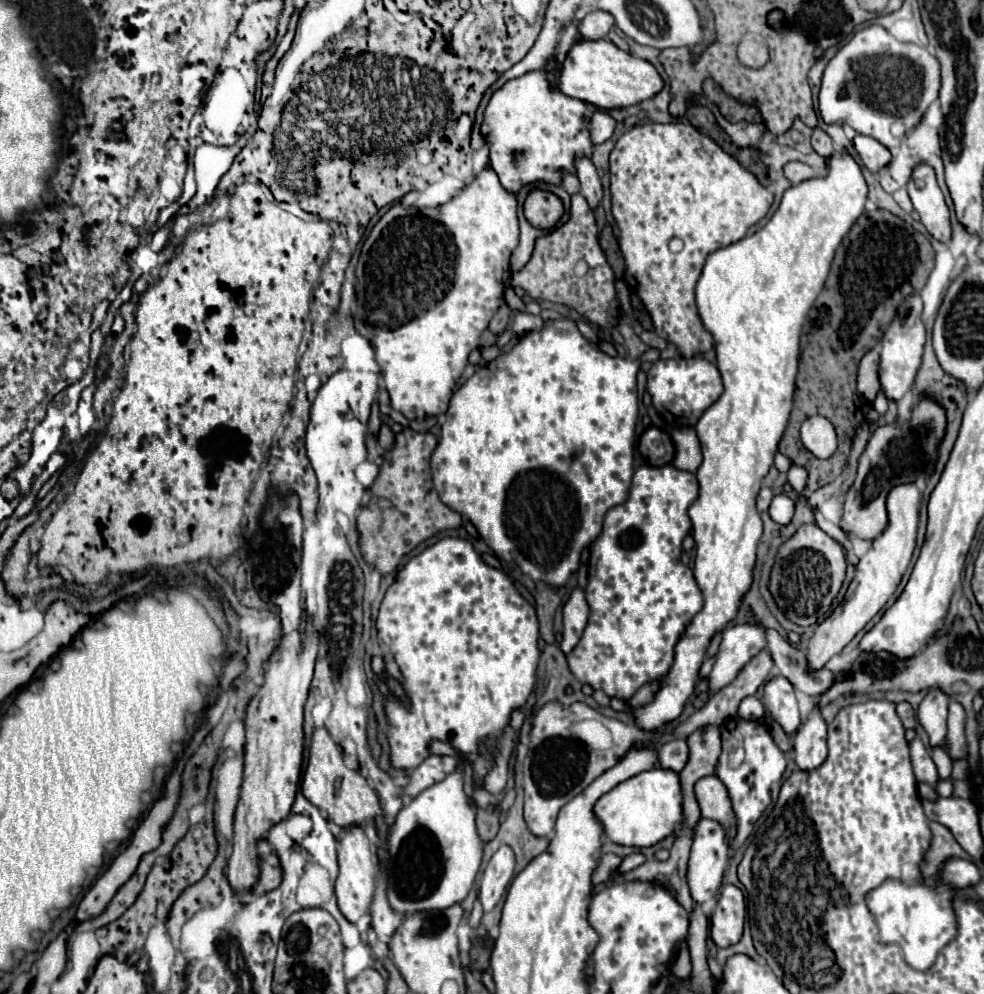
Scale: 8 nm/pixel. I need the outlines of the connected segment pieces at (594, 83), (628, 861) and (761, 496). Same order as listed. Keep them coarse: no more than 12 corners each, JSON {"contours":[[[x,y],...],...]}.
{"contours":[[[576,39],[560,93],[616,109],[664,83],[610,39]],[[635,853],[622,860],[619,871],[626,873],[646,861],[641,853]],[[762,487],[756,499],[758,511],[768,511],[772,497],[770,487]]]}

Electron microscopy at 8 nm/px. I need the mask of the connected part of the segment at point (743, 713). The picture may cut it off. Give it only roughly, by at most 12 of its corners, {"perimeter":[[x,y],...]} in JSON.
{"perimeter":[[746,697],[740,703],[742,719],[762,719],[764,705],[758,697]]}

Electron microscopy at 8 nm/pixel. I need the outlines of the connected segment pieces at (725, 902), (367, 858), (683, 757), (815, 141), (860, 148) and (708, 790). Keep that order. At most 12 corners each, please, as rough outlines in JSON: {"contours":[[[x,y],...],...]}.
{"contours":[[[724,885],[712,921],[716,947],[740,941],[746,917],[742,891]],[[342,827],[336,897],[356,923],[370,911],[376,863],[362,827]],[[674,739],[658,747],[662,769],[680,773],[688,761],[688,745]],[[820,127],[812,129],[812,147],[822,157],[836,153]],[[856,135],[854,149],[870,173],[884,169],[892,157],[876,139]],[[718,777],[698,779],[694,795],[702,817],[734,835],[732,803]]]}

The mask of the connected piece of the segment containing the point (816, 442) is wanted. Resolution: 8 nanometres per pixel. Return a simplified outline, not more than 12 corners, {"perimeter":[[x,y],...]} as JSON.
{"perimeter":[[822,415],[802,423],[804,447],[818,459],[836,451],[834,425]]}

